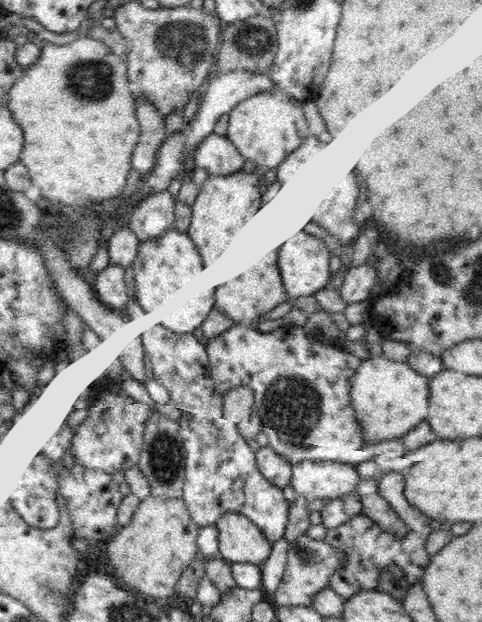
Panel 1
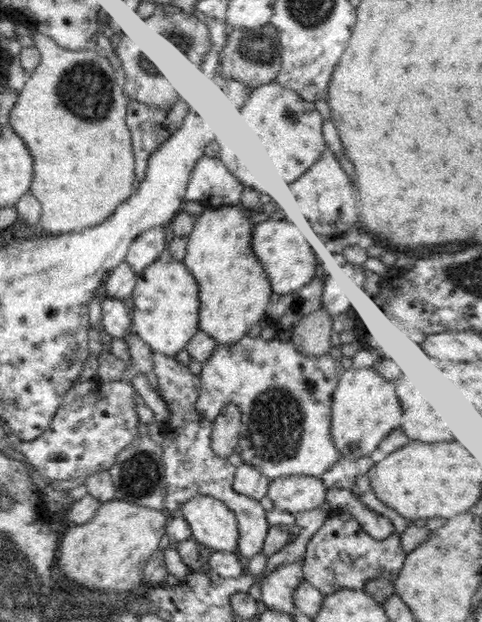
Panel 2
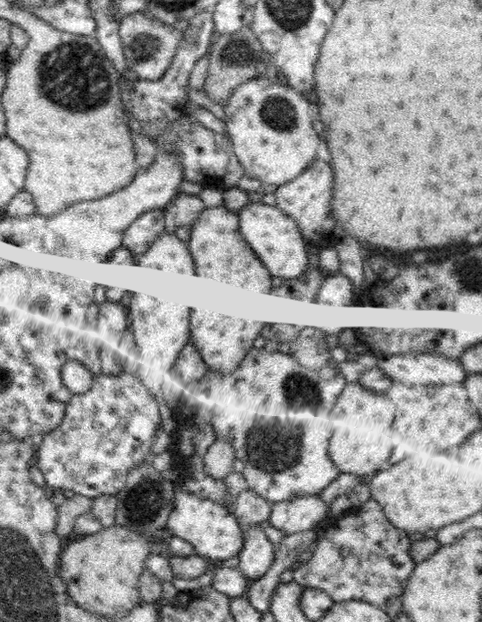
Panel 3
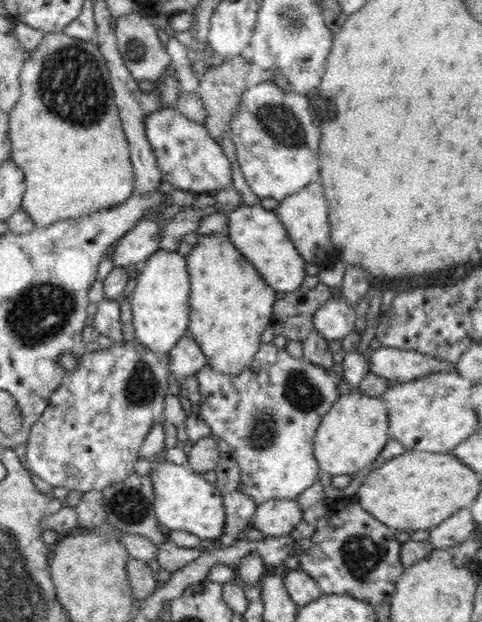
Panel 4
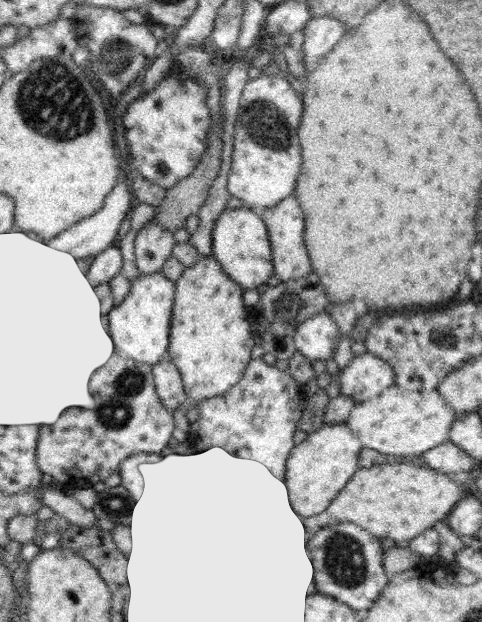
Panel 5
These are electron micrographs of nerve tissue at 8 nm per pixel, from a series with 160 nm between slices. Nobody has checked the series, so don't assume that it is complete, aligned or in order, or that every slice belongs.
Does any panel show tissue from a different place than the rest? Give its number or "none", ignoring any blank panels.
none

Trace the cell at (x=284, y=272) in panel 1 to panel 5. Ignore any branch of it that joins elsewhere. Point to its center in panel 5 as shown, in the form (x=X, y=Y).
(x=241, y=243)

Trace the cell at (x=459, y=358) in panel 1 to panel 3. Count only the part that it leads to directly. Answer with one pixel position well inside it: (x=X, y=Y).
(x=414, y=369)

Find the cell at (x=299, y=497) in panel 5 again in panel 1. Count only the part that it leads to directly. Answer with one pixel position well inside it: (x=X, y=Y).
(x=390, y=397)

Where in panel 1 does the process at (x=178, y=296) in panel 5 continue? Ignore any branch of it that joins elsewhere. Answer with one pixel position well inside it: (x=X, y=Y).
(x=224, y=217)

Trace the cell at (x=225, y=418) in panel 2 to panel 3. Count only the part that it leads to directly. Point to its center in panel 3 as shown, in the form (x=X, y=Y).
(x=220, y=460)

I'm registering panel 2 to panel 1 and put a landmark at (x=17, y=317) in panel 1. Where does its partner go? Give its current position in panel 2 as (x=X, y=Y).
(x=30, y=343)

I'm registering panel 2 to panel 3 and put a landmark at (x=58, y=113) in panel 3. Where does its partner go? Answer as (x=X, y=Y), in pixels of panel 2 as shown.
(x=59, y=128)

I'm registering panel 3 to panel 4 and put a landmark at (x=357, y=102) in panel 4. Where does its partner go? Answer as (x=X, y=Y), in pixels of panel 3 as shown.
(x=349, y=91)

